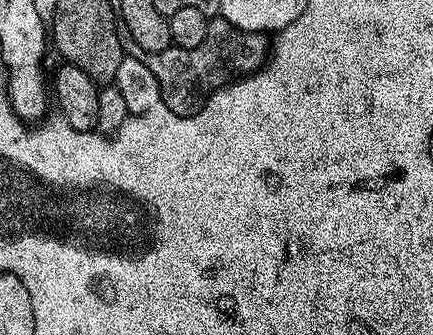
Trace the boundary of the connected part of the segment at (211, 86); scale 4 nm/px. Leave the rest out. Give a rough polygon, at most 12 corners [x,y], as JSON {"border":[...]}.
{"border":[[218,16],[200,48],[172,44],[144,59],[161,105],[205,107],[221,86],[260,66],[268,42]]}

